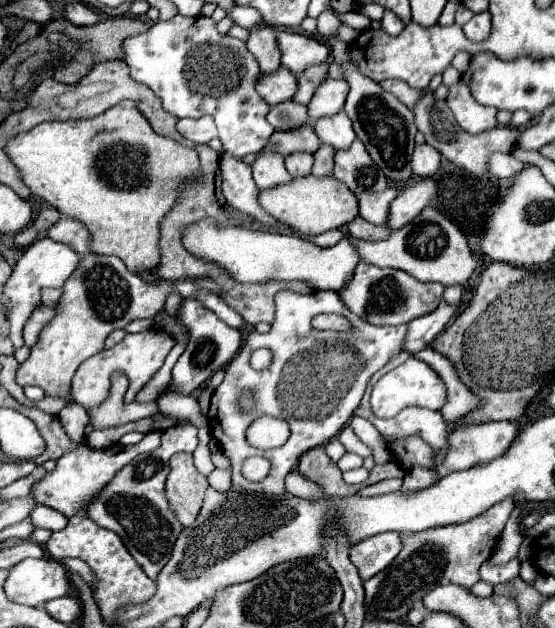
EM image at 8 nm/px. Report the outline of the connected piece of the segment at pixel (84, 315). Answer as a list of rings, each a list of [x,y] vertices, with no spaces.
[[[95,253],[81,255],[75,273],[71,273],[71,277],[63,285],[63,295],[55,305],[55,317],[39,333],[39,341],[31,347],[29,359],[19,365],[17,383],[21,387],[37,385],[45,391],[45,395],[61,397],[71,403],[69,389],[77,367],[103,349],[103,343],[111,331],[125,329],[133,319],[155,317],[163,309],[167,293],[173,287],[181,293],[183,299],[195,297],[195,291],[199,287],[211,289],[213,293],[217,293],[219,289],[209,279],[181,279],[175,283],[161,279],[159,283],[151,285],[139,275],[129,273],[119,257]]]

